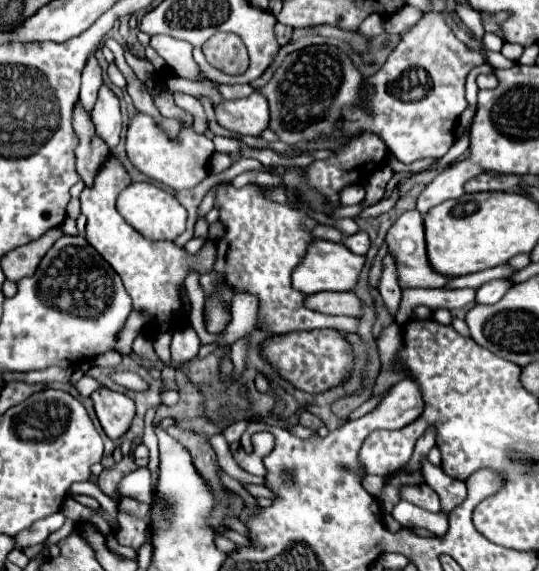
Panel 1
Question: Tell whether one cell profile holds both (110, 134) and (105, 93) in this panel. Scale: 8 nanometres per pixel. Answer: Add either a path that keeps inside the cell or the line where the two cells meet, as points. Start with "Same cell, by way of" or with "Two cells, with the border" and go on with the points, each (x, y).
Same cell, by way of (108, 114)

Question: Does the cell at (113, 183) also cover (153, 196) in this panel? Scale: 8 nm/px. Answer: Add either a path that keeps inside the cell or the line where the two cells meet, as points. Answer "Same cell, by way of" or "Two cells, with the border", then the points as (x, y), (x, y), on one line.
Two cells, with the border (133, 182), (118, 195), (116, 201), (118, 213), (121, 213), (126, 223), (129, 223), (146, 239), (151, 239), (152, 241), (174, 241)

